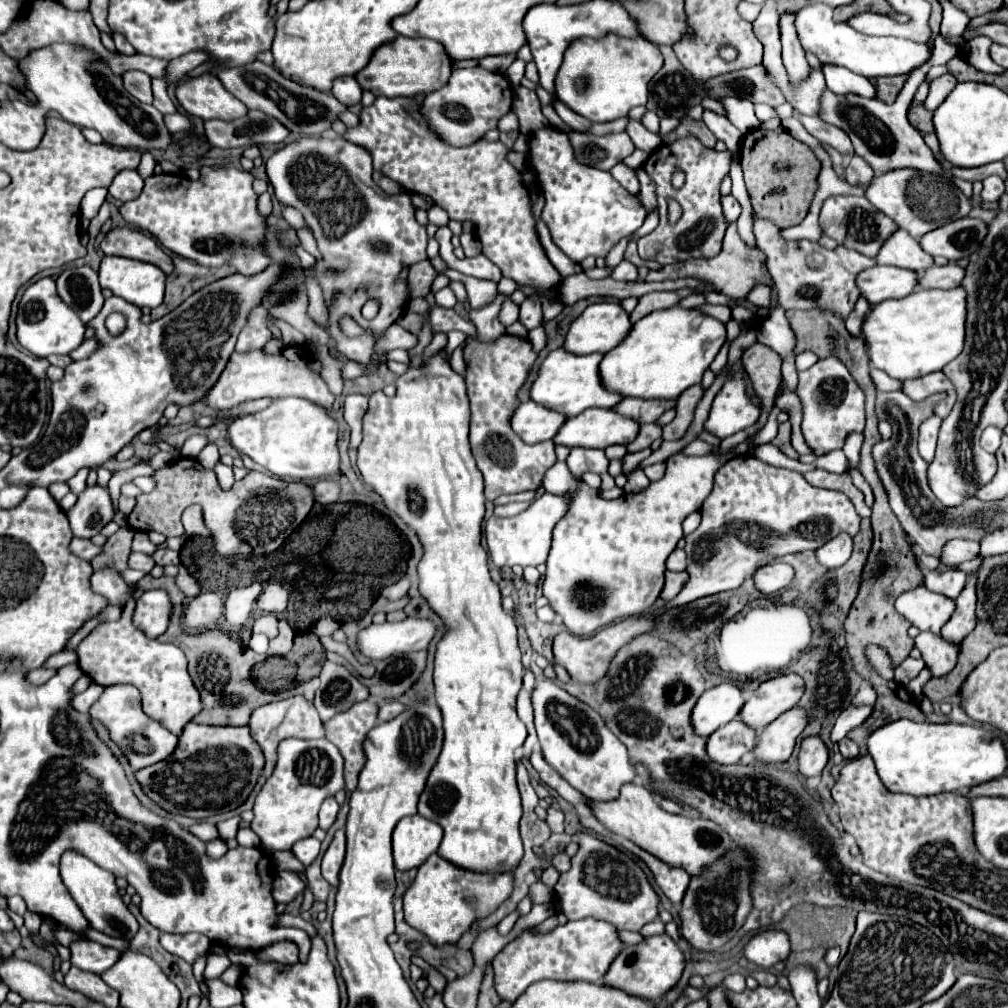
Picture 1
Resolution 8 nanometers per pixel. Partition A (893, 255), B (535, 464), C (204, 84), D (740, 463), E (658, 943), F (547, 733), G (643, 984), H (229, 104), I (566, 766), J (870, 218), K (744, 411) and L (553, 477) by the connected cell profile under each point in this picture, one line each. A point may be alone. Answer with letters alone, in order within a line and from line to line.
A
B
C H
D
E G
F I
J
K
L

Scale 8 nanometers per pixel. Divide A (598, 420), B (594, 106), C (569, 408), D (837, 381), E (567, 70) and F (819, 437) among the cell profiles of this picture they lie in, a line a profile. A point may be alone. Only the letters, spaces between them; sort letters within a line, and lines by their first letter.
A
B E
C
D F

